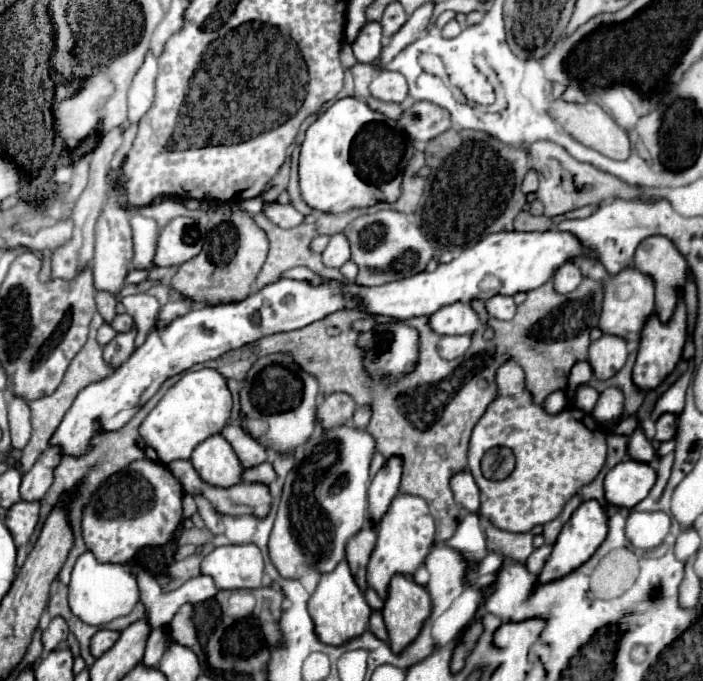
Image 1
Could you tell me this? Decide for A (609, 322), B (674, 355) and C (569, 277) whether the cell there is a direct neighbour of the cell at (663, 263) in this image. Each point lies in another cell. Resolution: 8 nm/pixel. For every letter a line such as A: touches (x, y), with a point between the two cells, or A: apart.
A: touches (653, 281)
B: touches (673, 310)
C: apart

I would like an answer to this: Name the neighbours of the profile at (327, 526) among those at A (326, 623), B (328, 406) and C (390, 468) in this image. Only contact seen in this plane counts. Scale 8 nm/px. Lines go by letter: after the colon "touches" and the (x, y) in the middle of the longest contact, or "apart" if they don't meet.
A: touches (334, 567)
B: touches (335, 427)
C: touches (367, 499)

